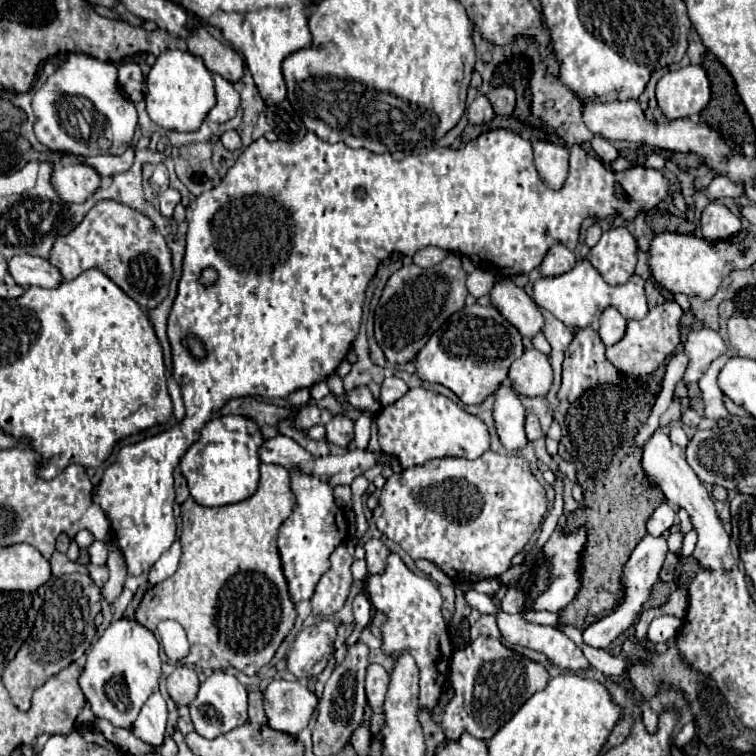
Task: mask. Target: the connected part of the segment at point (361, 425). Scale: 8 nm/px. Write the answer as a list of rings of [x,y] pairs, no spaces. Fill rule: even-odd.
[[[362,412],[362,414],[360,414],[360,418],[356,420],[356,436],[354,436],[354,444],[356,444],[360,450],[364,450],[364,448],[368,446],[372,418],[374,418],[374,414],[372,414],[372,412]]]

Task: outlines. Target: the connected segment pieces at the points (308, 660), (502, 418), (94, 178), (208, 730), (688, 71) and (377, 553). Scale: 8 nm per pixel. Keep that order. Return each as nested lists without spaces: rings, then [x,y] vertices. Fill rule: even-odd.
[[[320,620],[314,626],[304,628],[294,640],[288,652],[288,670],[296,678],[314,678],[318,676],[328,662],[328,656],[334,648],[336,626],[332,620]]]
[[[508,382],[500,384],[500,388],[494,392],[494,422],[500,442],[508,452],[520,450],[528,442],[524,434],[524,416],[526,412],[518,394]]]
[[[72,164],[54,168],[50,182],[64,202],[84,202],[100,186],[100,176],[90,166]]]
[[[216,670],[212,676],[208,676],[198,690],[196,700],[190,704],[190,716],[194,722],[194,728],[200,736],[212,740],[220,734],[226,734],[238,726],[244,726],[248,722],[248,694],[246,688],[236,680],[236,676],[226,674],[222,670]]]
[[[696,64],[666,72],[656,84],[656,100],[668,120],[700,114],[710,102],[710,82],[706,72]]]
[[[372,538],[364,544],[364,550],[366,550],[366,562],[368,562],[368,572],[370,574],[380,574],[384,572],[384,566],[386,566],[386,556],[388,556],[388,548],[382,540],[378,538]]]

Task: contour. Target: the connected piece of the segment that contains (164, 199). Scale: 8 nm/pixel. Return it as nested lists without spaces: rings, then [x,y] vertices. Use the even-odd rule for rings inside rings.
[[[168,188],[162,196],[160,196],[160,214],[166,218],[172,218],[172,212],[176,208],[176,204],[180,202],[180,194],[174,188]]]

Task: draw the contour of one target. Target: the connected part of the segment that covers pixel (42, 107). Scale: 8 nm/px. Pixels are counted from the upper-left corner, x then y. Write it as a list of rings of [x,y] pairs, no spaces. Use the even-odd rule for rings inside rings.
[[[70,54],[66,58],[66,62],[46,80],[46,84],[34,92],[32,108],[36,114],[36,122],[34,122],[36,138],[54,152],[76,154],[76,156],[78,154],[80,156],[92,156],[92,154],[118,156],[118,154],[122,154],[132,144],[132,136],[134,136],[136,120],[138,120],[134,104],[126,96],[122,96],[122,92],[118,88],[116,66],[110,62],[100,62],[96,58],[88,58],[86,54]],[[62,96],[84,96],[94,104],[96,112],[106,118],[106,134],[102,138],[98,138],[96,144],[88,144],[78,134],[64,134],[64,122],[62,122],[60,110],[56,106],[56,102]]]

